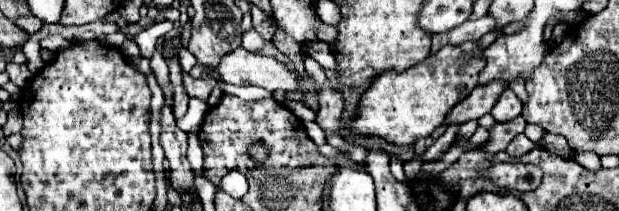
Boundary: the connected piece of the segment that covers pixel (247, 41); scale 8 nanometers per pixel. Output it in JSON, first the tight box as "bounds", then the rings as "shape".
{"bounds":[242,31,264,51],"shape":[[[244,31],[244,37],[242,37],[242,47],[246,47],[248,51],[258,51],[264,47],[264,39],[254,31]]]}

